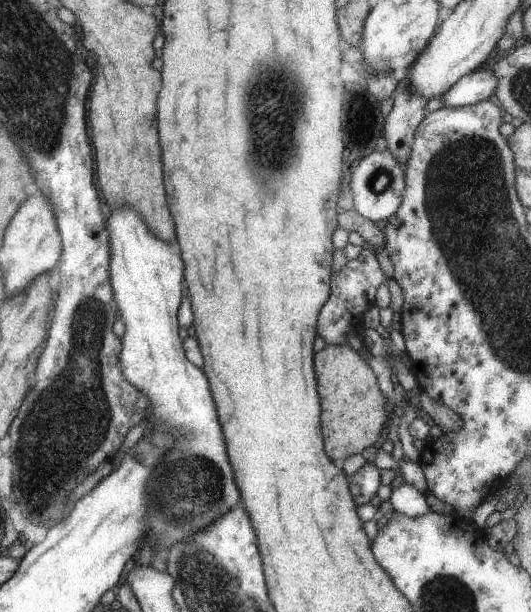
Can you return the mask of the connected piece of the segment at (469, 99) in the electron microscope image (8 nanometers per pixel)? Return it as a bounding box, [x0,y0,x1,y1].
[440,66,497,107]

